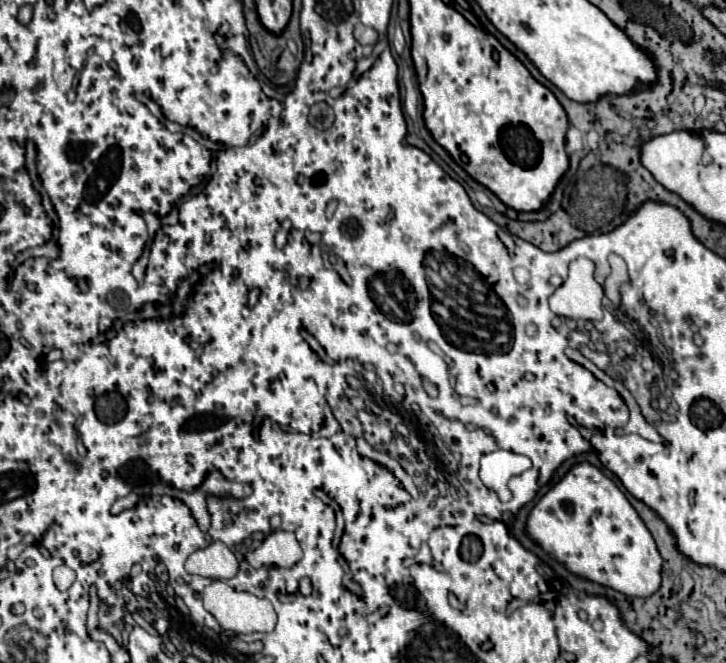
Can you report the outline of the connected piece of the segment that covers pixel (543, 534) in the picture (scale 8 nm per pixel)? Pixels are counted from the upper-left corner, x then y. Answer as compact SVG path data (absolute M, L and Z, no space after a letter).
M590 463L574 465L562 481L558 481L530 511L528 535L540 543L544 551L548 551L554 559L566 565L574 575L586 577L594 583L612 587L624 595L634 597L650 597L660 587L660 571L662 571L662 557L656 549L656 543L634 511L634 507L628 503L626 495L610 481L600 469L596 469Z

